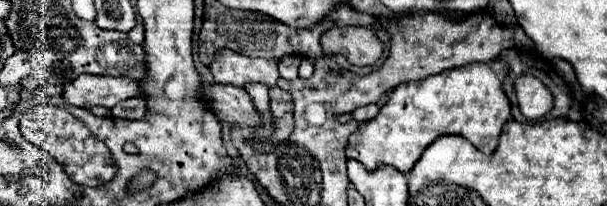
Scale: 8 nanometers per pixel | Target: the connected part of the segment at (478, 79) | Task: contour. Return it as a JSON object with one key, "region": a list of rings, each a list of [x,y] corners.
{"region":[[[495,59],[491,63],[471,63],[395,87],[377,117],[365,121],[349,137],[345,157],[359,161],[367,171],[389,165],[401,173],[409,173],[421,153],[443,135],[461,135],[481,153],[491,155],[497,149],[503,123],[511,117],[509,99],[501,89],[505,75],[503,65]]]}

